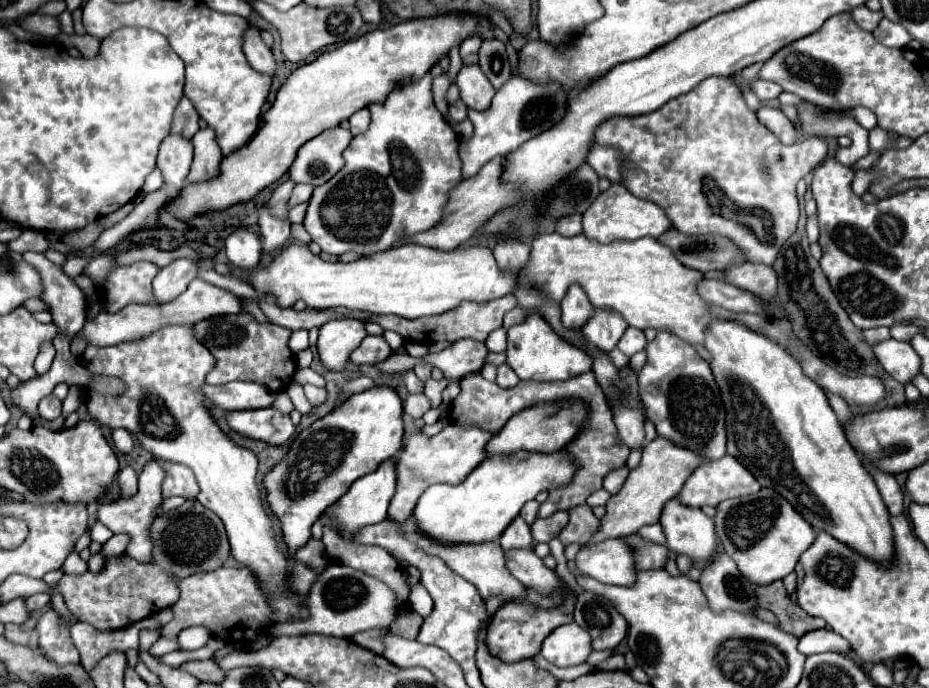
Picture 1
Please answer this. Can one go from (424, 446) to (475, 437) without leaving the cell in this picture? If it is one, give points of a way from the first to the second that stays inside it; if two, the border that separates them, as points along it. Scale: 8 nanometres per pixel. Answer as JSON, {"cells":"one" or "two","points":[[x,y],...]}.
{"cells":"one","points":[[457,450],[475,436]]}

